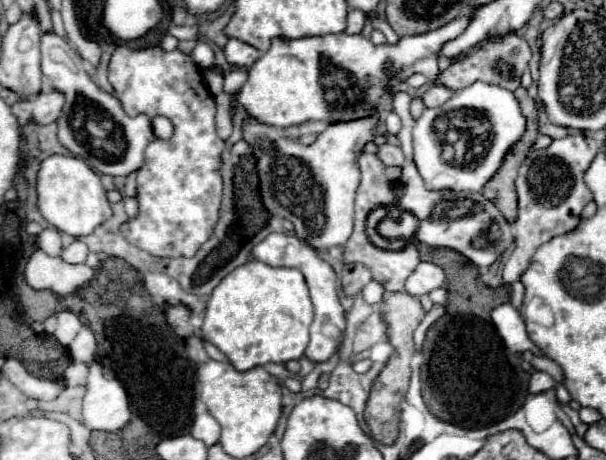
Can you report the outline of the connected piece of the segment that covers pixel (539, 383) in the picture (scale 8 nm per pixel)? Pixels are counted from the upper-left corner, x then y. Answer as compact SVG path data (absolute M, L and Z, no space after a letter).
M535 372L529 380L529 392L537 394L537 392L545 392L549 388L555 386L555 380L547 374L547 372Z

